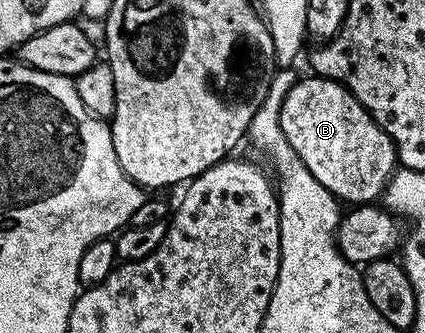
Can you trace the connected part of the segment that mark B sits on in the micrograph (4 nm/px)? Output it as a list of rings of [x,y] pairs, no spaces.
[[[299,76],[288,95],[284,95],[284,103],[280,107],[280,131],[284,131],[284,139],[292,143],[292,151],[300,155],[304,167],[308,167],[308,171],[312,171],[316,180],[339,202],[351,206],[377,202],[385,194],[386,184],[394,176],[398,165],[398,154],[394,151],[392,139],[372,119],[369,111],[348,92],[345,85],[327,77],[309,76]]]

